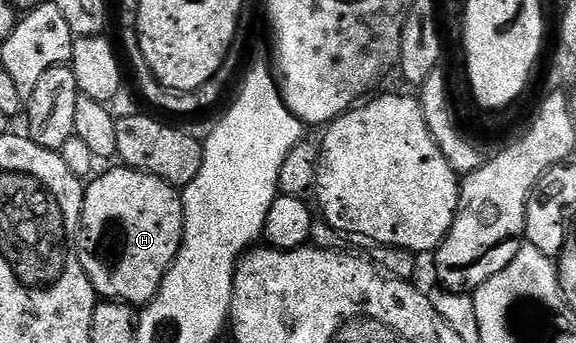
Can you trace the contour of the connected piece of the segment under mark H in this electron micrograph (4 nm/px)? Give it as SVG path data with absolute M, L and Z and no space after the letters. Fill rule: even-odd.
M129 168L117 169L107 174L99 173L85 187L82 223L78 226L76 239L78 259L99 299L127 302L129 306L142 308L158 295L160 284L182 247L182 200L175 187L156 176Z

